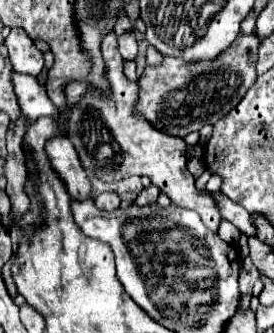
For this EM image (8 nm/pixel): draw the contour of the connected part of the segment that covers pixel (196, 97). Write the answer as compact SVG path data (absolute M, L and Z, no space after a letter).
M238 35L238 39L222 55L218 55L218 59L208 63L186 65L180 59L168 57L160 67L146 67L138 79L138 111L158 131L174 137L186 137L192 131L200 131L202 125L214 125L220 117L232 111L234 105L238 105L256 81L256 61L258 53L254 53L254 35Z

